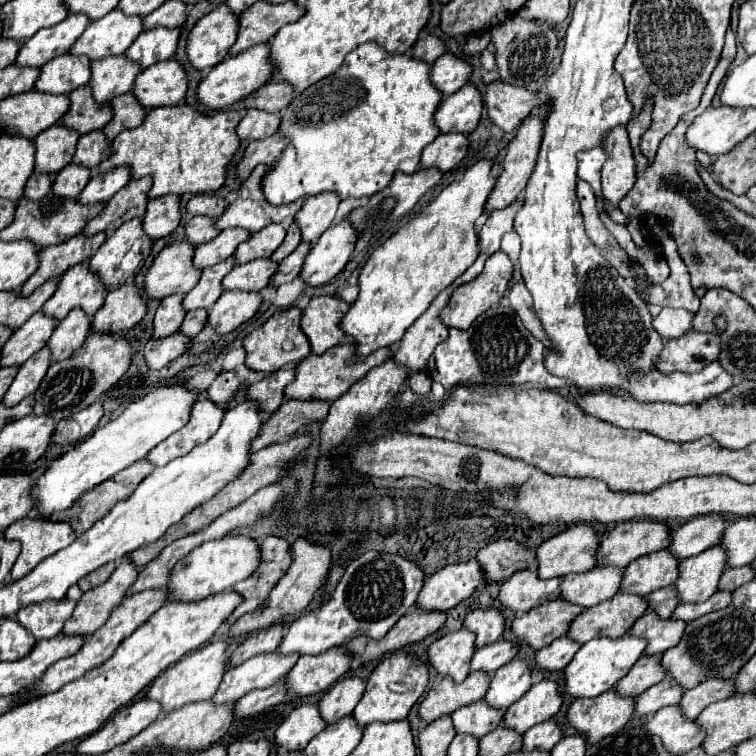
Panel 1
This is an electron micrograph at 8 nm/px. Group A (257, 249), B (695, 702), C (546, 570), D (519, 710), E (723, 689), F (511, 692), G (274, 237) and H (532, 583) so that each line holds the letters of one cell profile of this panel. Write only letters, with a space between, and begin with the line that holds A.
A G
B E
C
D
F
H

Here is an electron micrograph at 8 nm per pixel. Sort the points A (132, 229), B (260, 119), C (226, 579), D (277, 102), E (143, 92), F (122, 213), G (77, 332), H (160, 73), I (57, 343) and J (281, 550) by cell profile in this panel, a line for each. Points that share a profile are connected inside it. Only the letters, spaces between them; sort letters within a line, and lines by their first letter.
A
B
C
D
E H
F
G I
J

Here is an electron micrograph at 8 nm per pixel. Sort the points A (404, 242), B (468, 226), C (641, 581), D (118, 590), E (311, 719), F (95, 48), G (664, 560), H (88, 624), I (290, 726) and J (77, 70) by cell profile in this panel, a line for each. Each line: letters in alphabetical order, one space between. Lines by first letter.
A B
C G
D H
E I
F
J

